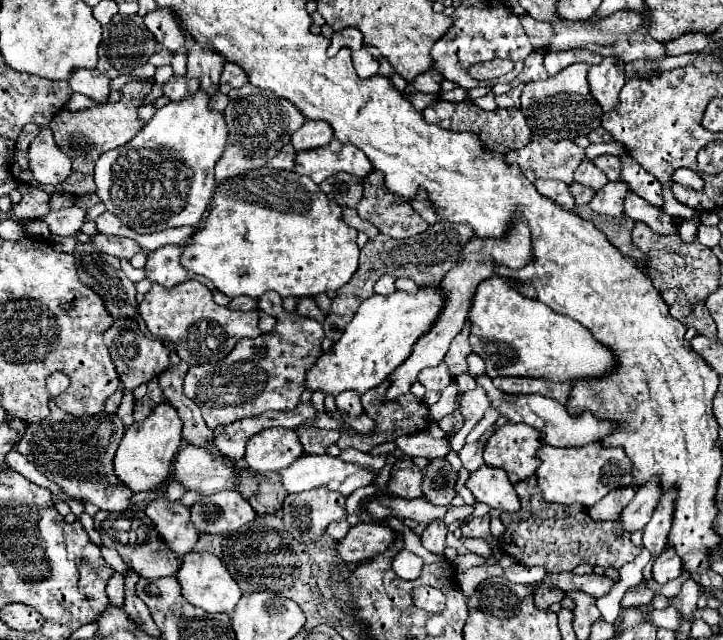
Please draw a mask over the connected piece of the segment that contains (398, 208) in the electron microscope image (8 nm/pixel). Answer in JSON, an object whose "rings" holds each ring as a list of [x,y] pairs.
{"rings":[[[372,171],[364,179],[364,197],[358,203],[356,213],[378,227],[380,233],[394,239],[408,239],[428,229],[428,223],[412,209],[408,201],[390,193],[382,185],[382,173],[378,171]]]}

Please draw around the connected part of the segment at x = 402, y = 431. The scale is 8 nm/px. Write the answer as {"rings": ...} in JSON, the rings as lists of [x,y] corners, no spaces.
{"rings":[[[382,381],[382,385],[378,385],[378,389],[372,389],[370,393],[362,395],[362,405],[364,405],[364,413],[368,413],[368,417],[372,417],[376,421],[376,431],[374,435],[362,435],[362,437],[352,437],[346,431],[340,431],[340,439],[336,441],[336,445],[340,449],[346,447],[356,447],[360,451],[370,451],[372,447],[386,443],[386,441],[394,441],[400,435],[414,435],[422,429],[426,429],[430,425],[428,419],[428,407],[418,401],[412,393],[406,393],[406,397],[402,397],[402,401],[378,401],[378,397],[382,397],[382,389],[386,389],[386,381]]]}

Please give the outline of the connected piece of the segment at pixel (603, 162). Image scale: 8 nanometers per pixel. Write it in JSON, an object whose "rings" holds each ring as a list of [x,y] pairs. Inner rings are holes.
{"rings":[[[598,155],[598,157],[592,159],[592,163],[598,169],[602,169],[610,181],[620,177],[620,161],[618,161],[618,157],[614,157],[614,155]]]}

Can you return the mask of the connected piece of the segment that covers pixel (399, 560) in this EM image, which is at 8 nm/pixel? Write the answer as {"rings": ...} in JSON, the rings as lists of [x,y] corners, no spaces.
{"rings":[[[402,549],[392,561],[392,569],[396,571],[396,575],[407,581],[414,580],[420,575],[422,565],[424,565],[424,561],[406,549]]]}

